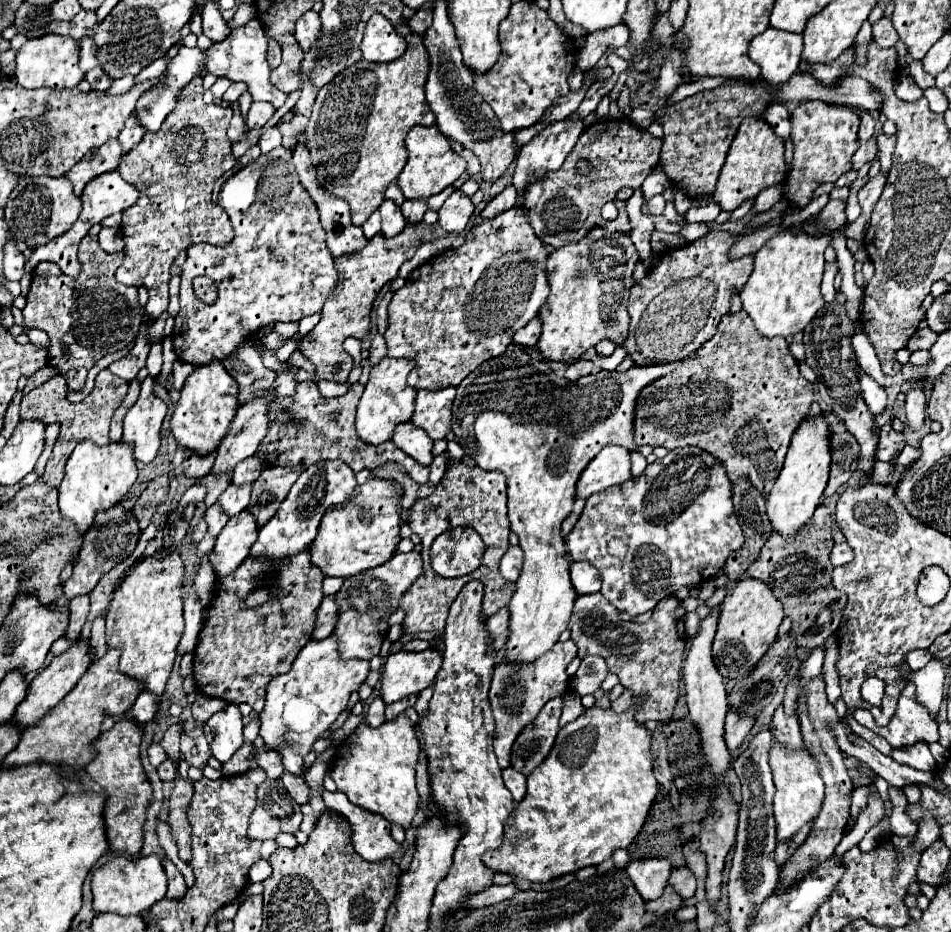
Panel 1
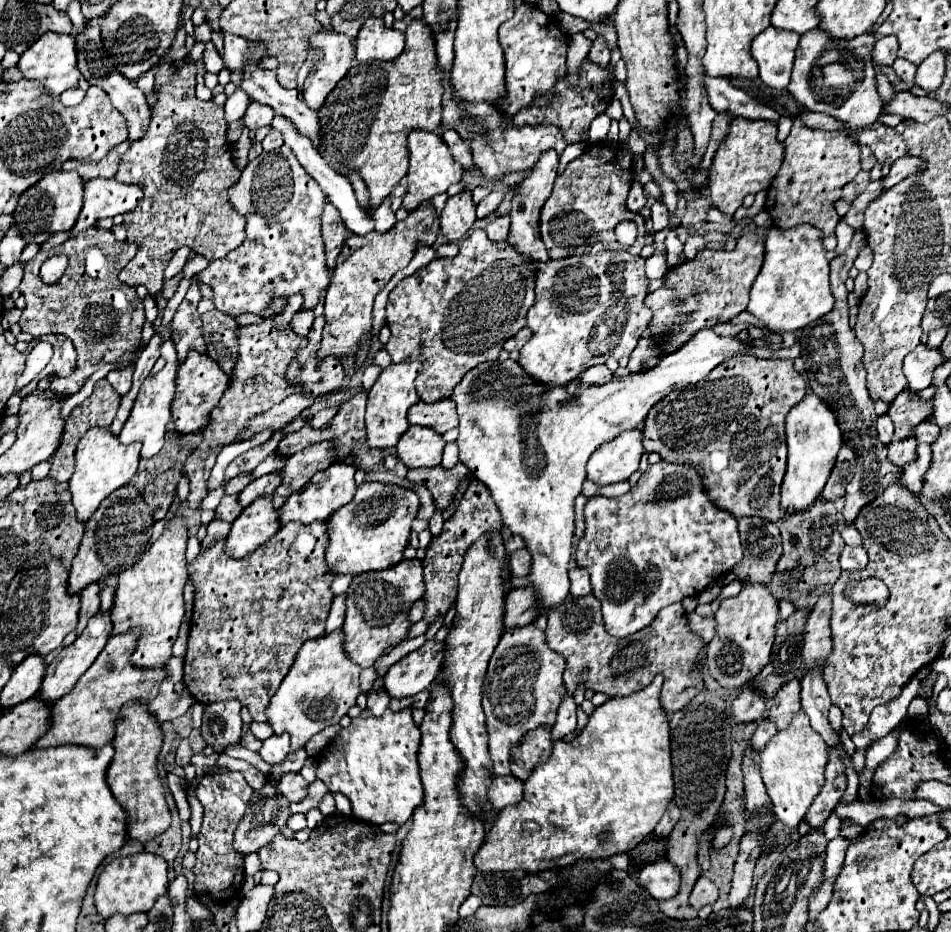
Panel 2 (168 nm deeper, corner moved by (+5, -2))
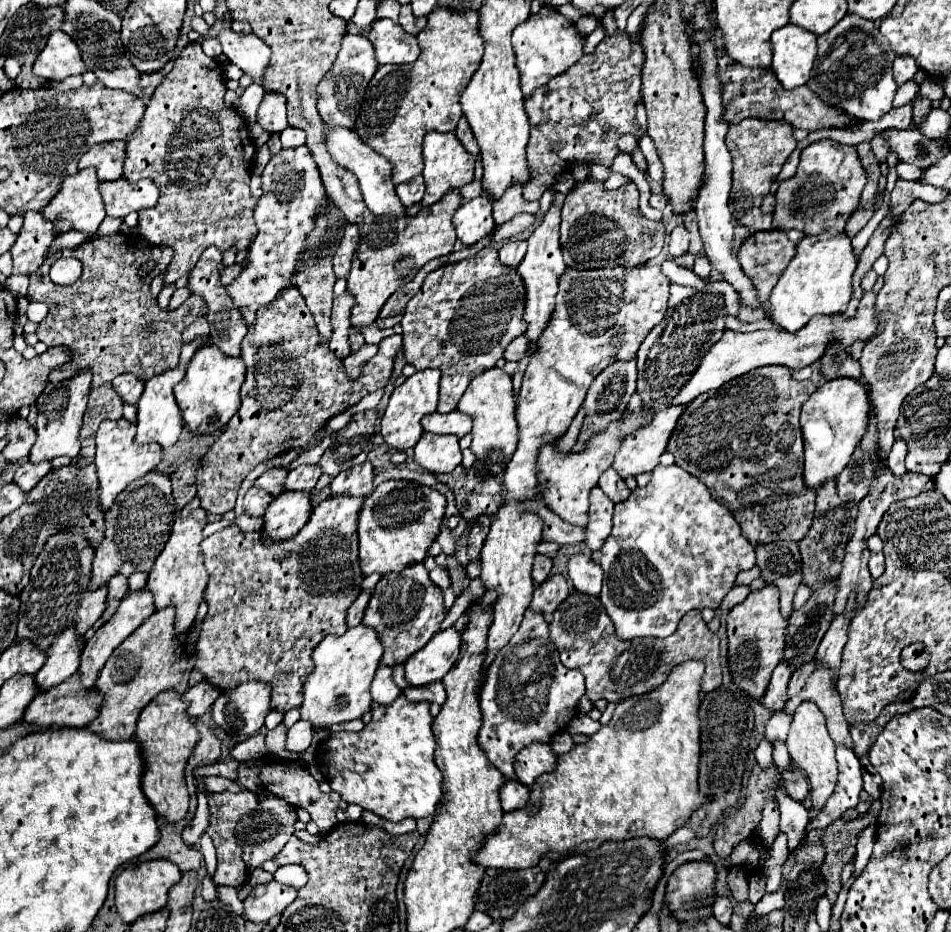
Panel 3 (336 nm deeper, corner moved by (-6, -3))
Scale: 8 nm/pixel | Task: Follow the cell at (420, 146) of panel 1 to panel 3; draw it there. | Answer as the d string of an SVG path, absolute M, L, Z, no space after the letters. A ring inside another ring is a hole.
M429 131L425 135L425 141L423 141L423 157L425 157L425 169L423 169L425 197L421 201L423 207L429 207L429 205L437 203L449 189L461 189L463 185L473 181L475 157L463 149L463 145L455 137L455 133Z

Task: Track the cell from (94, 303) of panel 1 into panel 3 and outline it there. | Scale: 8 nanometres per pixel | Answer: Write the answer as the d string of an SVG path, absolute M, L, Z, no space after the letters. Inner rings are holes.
M115 233L115 235L107 235L103 239L95 239L95 241L87 241L87 245L81 245L77 249L73 249L73 255L81 259L83 263L83 275L67 287L55 285L49 279L49 263L43 263L35 273L29 275L31 283L29 283L29 291L27 297L31 301L43 301L49 305L49 313L47 317L39 323L37 327L37 337L39 341L43 341L47 347L55 347L55 345L63 345L69 347L73 351L73 361L69 365L65 365L63 369L55 369L49 373L49 383L59 383L65 379L75 377L79 371L91 371L93 373L93 381L91 387L99 387L103 383L111 383L117 375L121 373L131 373L135 377L139 377L141 381L149 381L151 377L157 377L169 369L177 367L179 361L179 351L181 351L181 331L195 321L195 317L205 315L207 313L207 305L201 297L191 295L185 303L183 303L183 317L177 311L165 311L159 309L157 299L149 293L149 283L155 277L153 273L147 275L139 275L139 269L145 263L155 263L155 271L163 271L167 267L167 263L171 261L171 249L167 249L167 245L151 245L145 243L143 237L127 233L127 241L121 241L123 233Z

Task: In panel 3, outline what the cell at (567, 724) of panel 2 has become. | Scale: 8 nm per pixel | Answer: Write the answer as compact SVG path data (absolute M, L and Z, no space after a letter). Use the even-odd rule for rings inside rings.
M563 731L563 733L557 733L555 737L553 737L553 741L551 741L551 747L553 747L553 751L557 753L557 755L563 755L563 753L567 753L569 749L573 749L573 737L571 737L571 733L567 733L567 731Z

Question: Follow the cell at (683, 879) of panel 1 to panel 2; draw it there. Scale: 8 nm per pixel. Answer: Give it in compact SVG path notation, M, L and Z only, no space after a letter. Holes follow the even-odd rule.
M700 876L698 882L696 882L696 886L694 886L694 890L692 890L690 904L692 904L696 910L700 910L700 908L706 906L706 904L714 904L714 902L718 900L718 896L720 896L718 886L716 886L714 882L710 882L706 876Z

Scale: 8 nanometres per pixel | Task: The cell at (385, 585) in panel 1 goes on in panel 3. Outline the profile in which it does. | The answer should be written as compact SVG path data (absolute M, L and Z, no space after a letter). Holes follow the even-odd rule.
M415 563L399 573L387 573L379 579L365 609L363 625L377 631L385 651L381 663L393 667L405 663L415 651L425 647L429 639L439 631L443 619L443 589L429 579L429 571L423 563Z

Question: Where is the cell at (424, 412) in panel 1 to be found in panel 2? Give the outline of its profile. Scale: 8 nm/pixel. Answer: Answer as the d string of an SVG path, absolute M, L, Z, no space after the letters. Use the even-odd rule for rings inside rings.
M450 398L434 402L434 404L418 402L408 410L408 422L426 426L426 428L436 430L438 434L444 434L458 426L458 414Z

